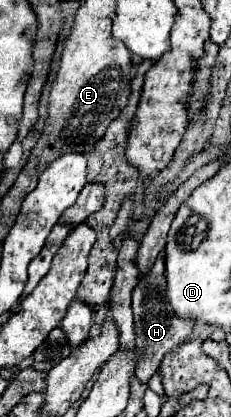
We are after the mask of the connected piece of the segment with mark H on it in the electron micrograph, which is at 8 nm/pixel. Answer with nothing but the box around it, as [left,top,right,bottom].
[132,254,194,382]

